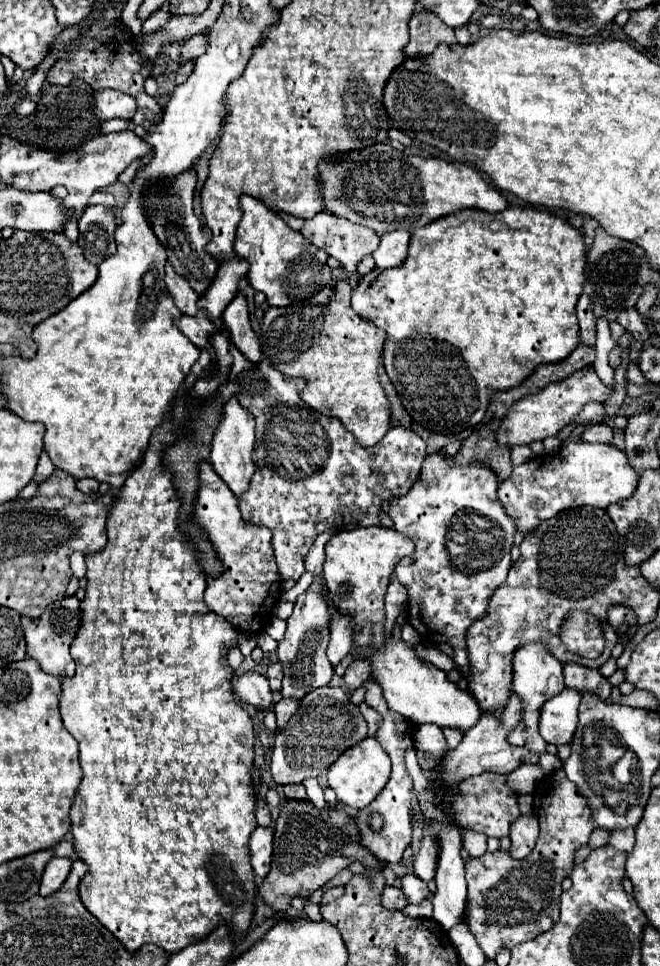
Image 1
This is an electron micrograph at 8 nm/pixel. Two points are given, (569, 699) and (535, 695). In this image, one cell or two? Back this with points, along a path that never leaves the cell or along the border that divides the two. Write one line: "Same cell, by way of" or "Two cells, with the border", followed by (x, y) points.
Two cells, with the border (548, 744), (541, 737), (539, 731), (540, 712), (543, 705), (551, 697), (559, 695), (566, 688)

